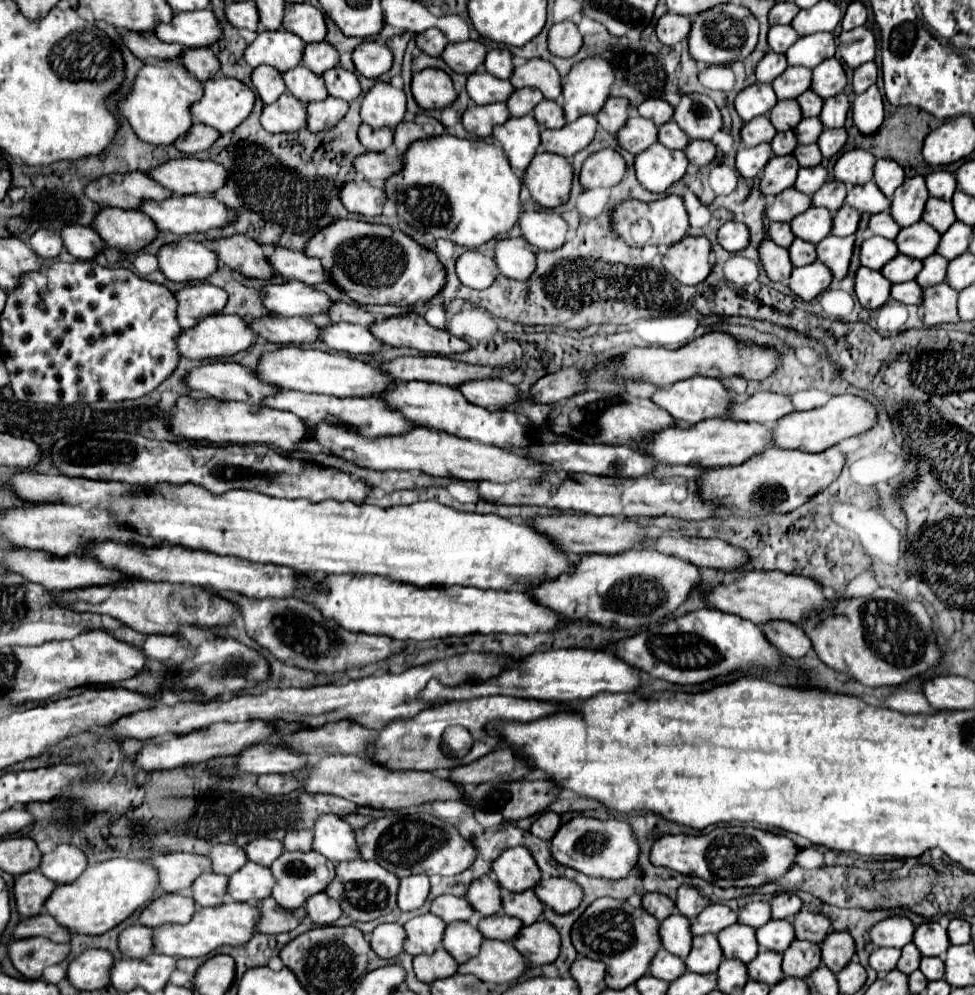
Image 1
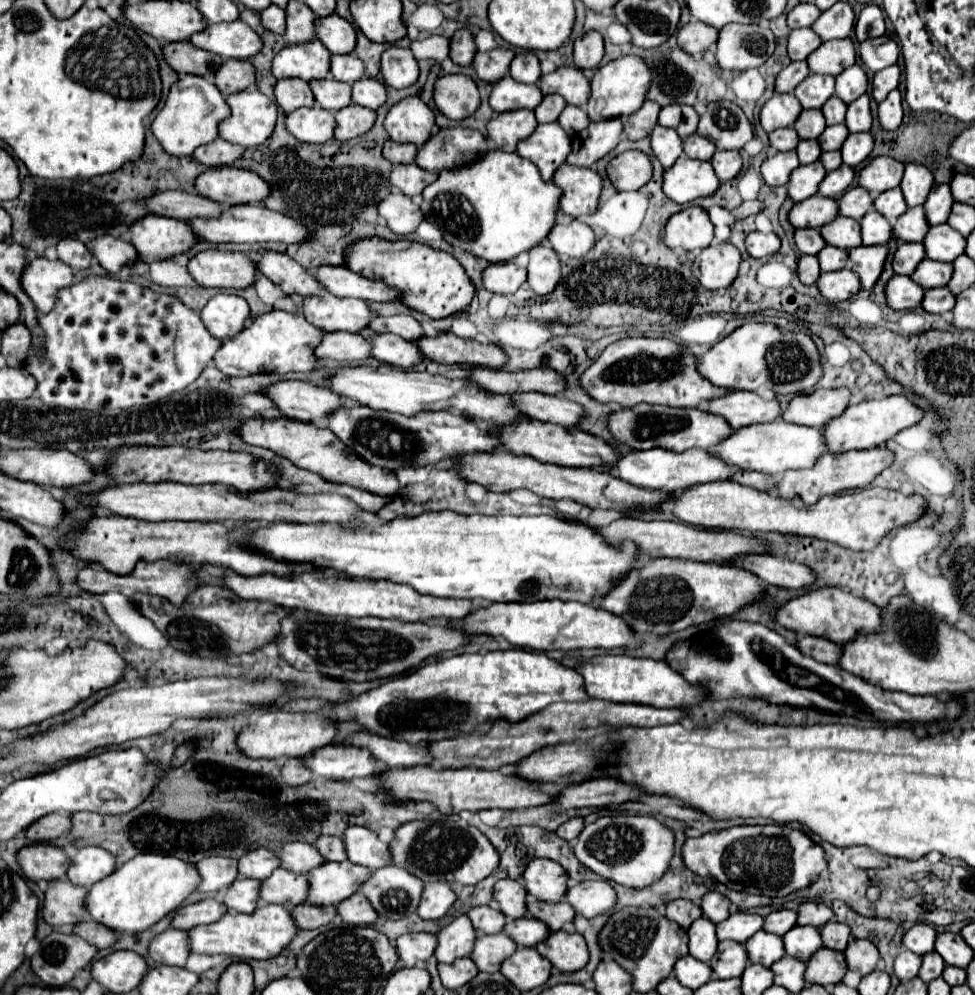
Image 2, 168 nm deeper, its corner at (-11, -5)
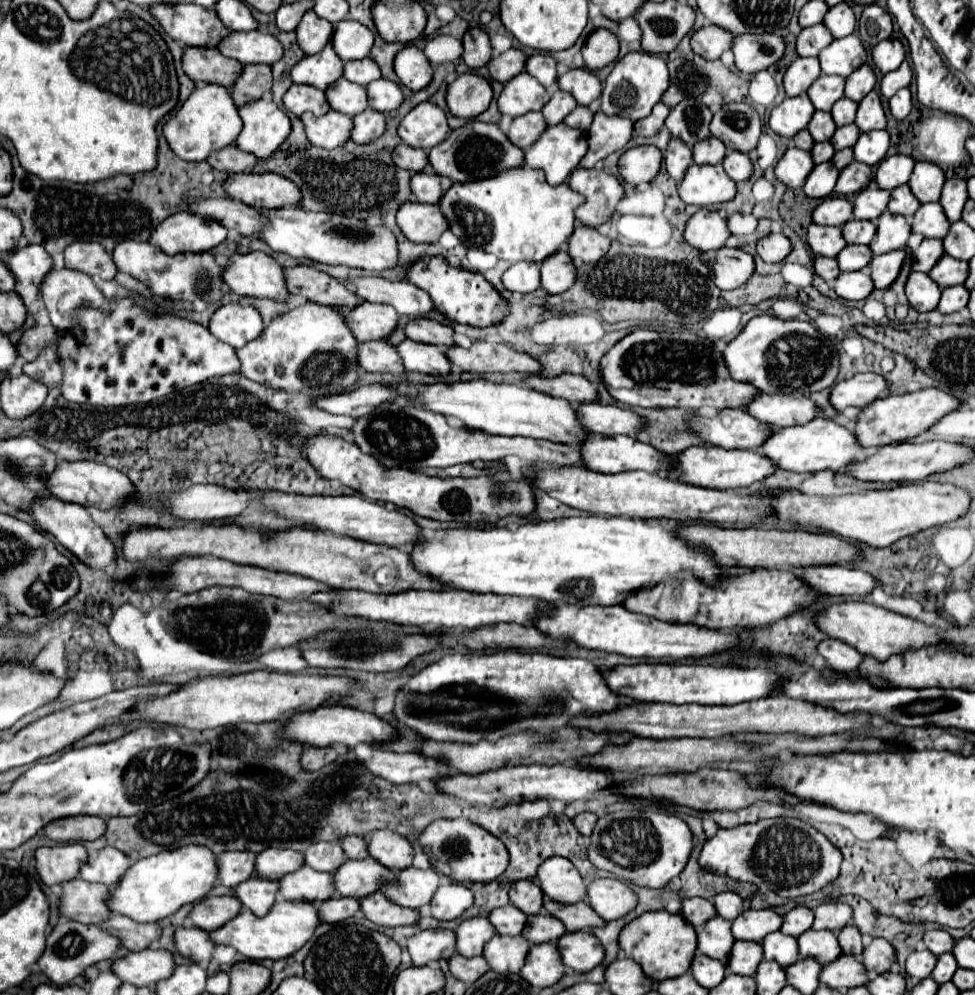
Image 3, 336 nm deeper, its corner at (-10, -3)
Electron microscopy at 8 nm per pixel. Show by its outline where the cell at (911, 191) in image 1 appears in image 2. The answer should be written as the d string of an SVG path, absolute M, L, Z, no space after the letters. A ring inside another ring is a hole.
M934 185L932 193L928 195L928 201L924 203L926 209L926 217L930 221L930 225L940 225L948 221L948 215L952 213L952 205L954 205L954 197L950 191L950 185Z

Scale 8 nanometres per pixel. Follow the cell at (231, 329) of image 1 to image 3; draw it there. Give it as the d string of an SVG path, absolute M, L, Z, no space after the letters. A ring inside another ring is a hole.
M305 303L289 313L273 317L259 339L247 343L235 353L241 363L239 375L273 389L303 391L303 395L317 399L353 387L359 371L355 345L357 339L335 307Z

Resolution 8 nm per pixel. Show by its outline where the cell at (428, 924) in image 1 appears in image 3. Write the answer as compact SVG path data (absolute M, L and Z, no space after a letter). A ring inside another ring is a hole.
M471 917L471 919L465 919L455 929L455 935L457 935L455 951L463 957L475 957L475 955L481 955L483 945L495 935L495 929L489 923L489 919Z

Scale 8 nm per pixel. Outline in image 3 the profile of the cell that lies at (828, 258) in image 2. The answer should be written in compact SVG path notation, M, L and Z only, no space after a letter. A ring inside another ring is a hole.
M847 245L835 259L841 271L859 271L869 265L873 253L867 245Z

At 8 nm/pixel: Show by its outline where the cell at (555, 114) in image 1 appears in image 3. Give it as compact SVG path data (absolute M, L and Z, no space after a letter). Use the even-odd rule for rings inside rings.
M577 105L575 111L571 111L571 113L563 119L565 125L569 125L569 127L573 127L573 129L581 129L581 131L587 131L589 125L591 125L591 121L593 121L593 111L591 111L589 107L581 107L581 105Z

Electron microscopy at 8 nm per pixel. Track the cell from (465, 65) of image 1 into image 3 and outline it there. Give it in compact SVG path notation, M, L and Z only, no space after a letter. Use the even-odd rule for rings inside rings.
M509 49L497 57L493 57L487 65L491 79L499 83L507 83L515 75L519 75L525 67L525 53L521 49Z

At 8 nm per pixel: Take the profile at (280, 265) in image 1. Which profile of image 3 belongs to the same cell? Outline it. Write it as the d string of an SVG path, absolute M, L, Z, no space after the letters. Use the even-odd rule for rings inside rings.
M355 277L347 287L363 301L379 301L395 307L399 315L421 317L433 309L431 297L409 281L389 281L383 277Z

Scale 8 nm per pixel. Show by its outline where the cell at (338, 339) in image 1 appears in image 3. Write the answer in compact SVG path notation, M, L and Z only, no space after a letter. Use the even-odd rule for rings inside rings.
M405 339L397 345L397 353L407 371L419 371L429 375L443 375L451 371L451 363L445 357L445 349L437 345L423 345L411 339Z

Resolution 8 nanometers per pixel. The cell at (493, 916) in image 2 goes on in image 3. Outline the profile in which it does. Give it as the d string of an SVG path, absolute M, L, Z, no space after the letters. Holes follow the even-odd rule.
M509 905L509 907L499 907L491 911L487 919L491 921L491 925L499 935L521 935L527 915L523 915L517 907Z

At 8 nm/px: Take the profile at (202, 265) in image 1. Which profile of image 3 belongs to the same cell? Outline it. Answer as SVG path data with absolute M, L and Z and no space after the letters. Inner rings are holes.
M253 251L247 255L237 253L229 257L225 263L223 281L237 295L267 297L275 301L287 299L283 267L261 251Z

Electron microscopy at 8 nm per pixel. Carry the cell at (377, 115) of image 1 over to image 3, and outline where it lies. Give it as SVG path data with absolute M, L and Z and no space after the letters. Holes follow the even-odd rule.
M423 101L403 117L397 131L403 143L429 151L447 137L449 127L443 109L435 103Z

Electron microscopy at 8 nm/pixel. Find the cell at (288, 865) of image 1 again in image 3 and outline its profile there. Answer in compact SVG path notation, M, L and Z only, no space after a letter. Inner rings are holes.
M367 857L363 861L347 861L337 871L333 871L333 887L339 897L363 899L371 891L377 891L393 871Z

